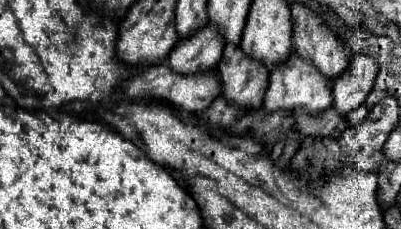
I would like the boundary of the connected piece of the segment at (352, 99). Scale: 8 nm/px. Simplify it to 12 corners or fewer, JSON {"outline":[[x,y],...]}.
{"outline":[[357,55],[333,83],[333,105],[347,117],[373,87],[379,65]]}

